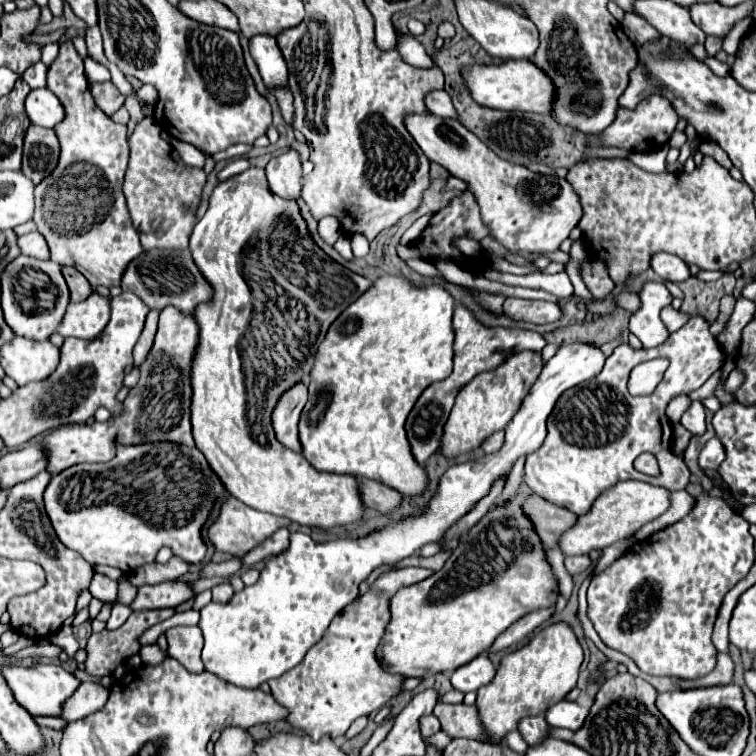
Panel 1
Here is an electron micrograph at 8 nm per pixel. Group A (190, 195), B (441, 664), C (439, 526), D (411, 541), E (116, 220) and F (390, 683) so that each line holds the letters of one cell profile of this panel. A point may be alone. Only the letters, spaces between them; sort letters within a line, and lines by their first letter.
A
B
C D
E
F

